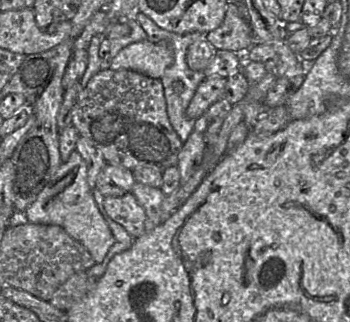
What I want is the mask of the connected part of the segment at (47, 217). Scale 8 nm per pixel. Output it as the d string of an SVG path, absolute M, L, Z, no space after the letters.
M73 151L69 159L60 165L49 185L24 213L29 223L63 228L67 234L88 250L97 264L102 263L115 242L88 185L86 163L77 151Z

